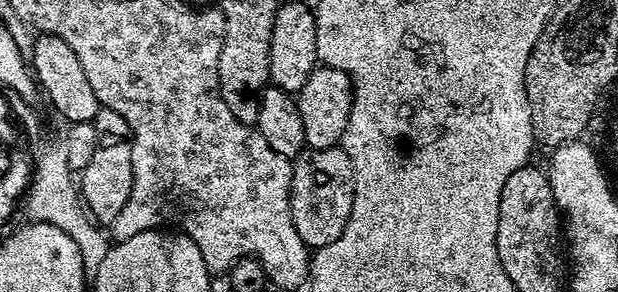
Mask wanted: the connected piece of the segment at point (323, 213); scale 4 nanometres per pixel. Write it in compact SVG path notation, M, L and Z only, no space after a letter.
M306 147L294 157L291 169L291 221L308 249L337 242L351 217L355 201L355 167L342 147Z

